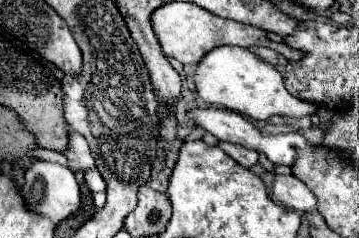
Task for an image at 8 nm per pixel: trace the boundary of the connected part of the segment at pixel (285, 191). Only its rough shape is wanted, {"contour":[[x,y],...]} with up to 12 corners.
{"contour":[[276,174],[274,196],[292,210],[316,210],[316,198],[294,176]]}

